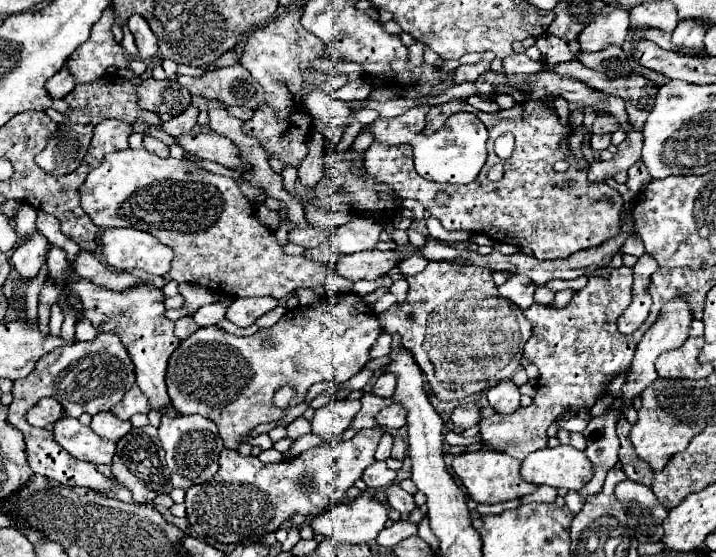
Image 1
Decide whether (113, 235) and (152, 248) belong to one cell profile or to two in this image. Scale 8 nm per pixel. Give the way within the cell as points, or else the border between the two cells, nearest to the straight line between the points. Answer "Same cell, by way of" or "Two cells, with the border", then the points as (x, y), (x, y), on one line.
Same cell, by way of (135, 245)

